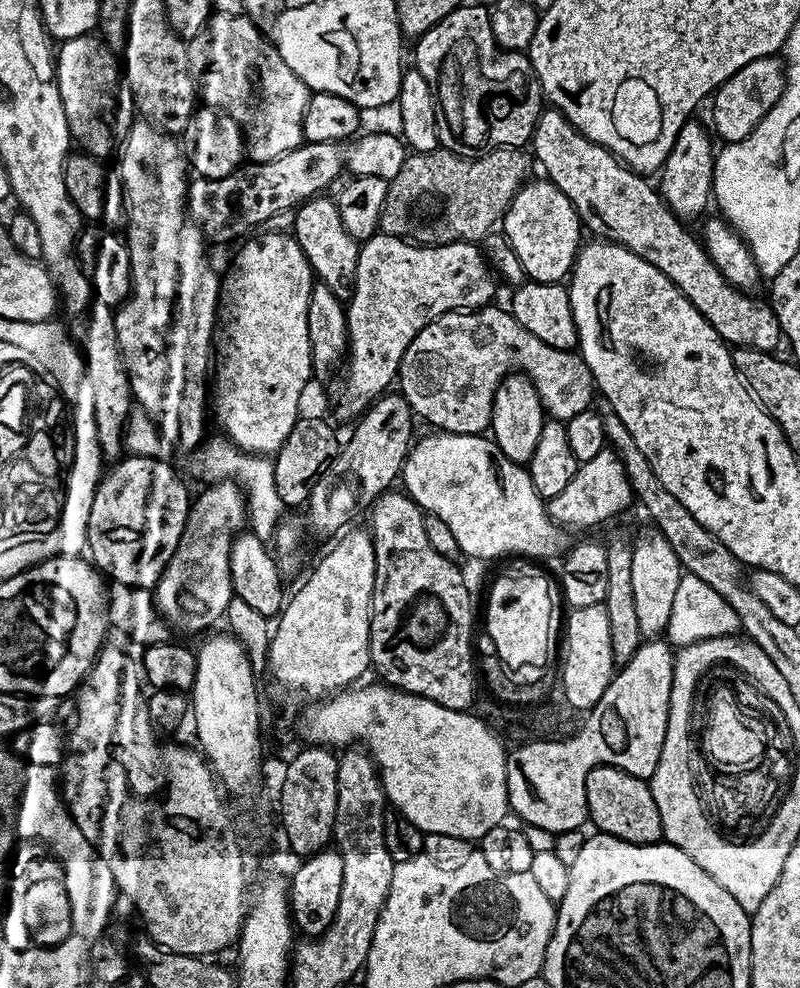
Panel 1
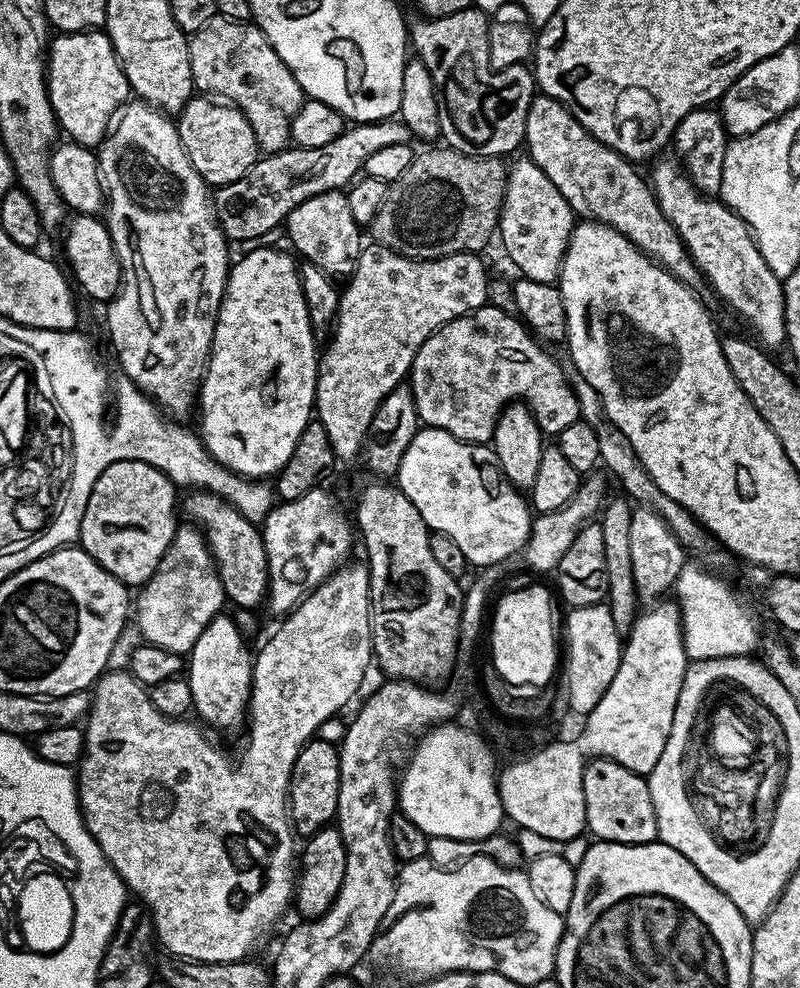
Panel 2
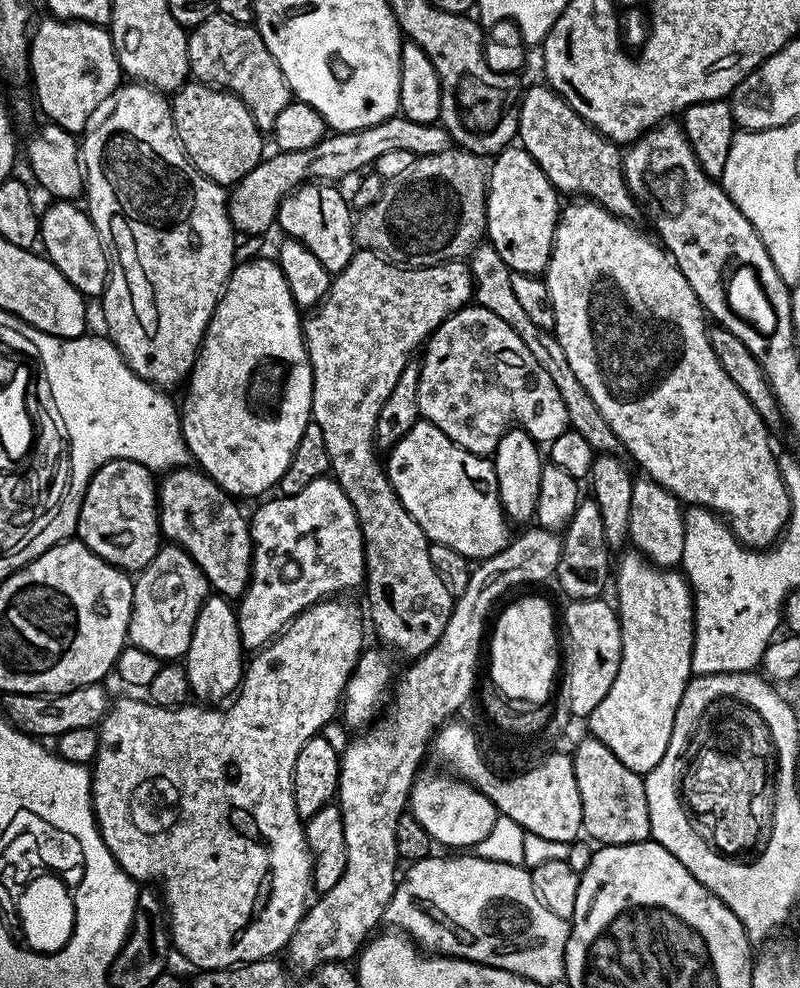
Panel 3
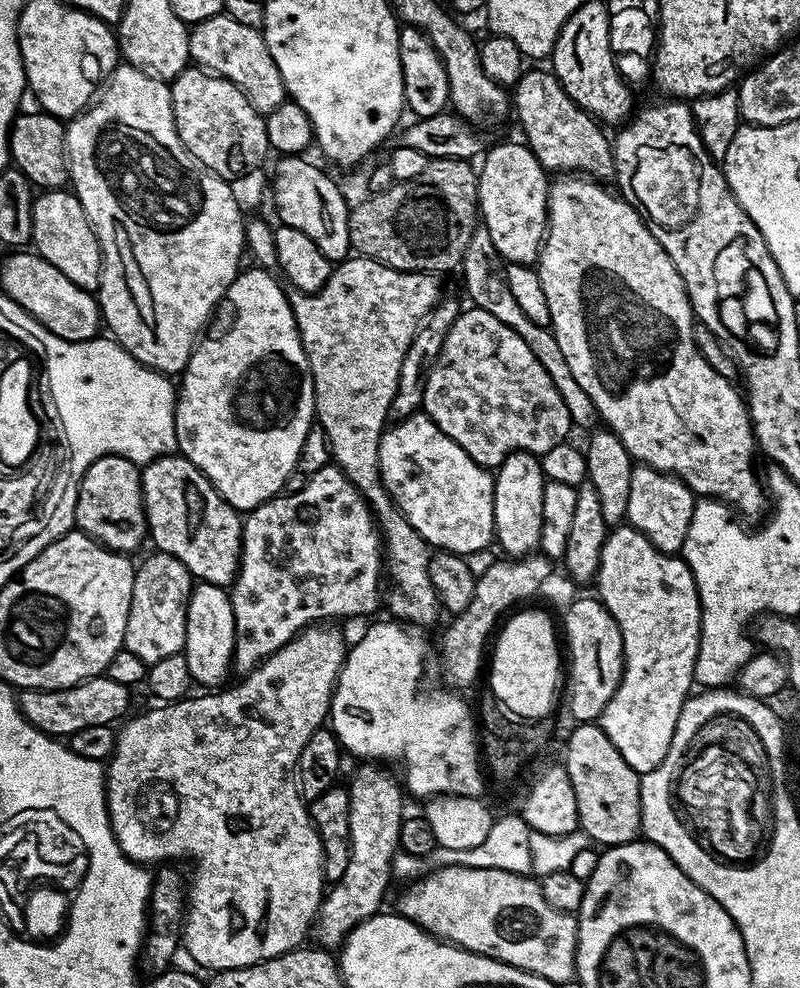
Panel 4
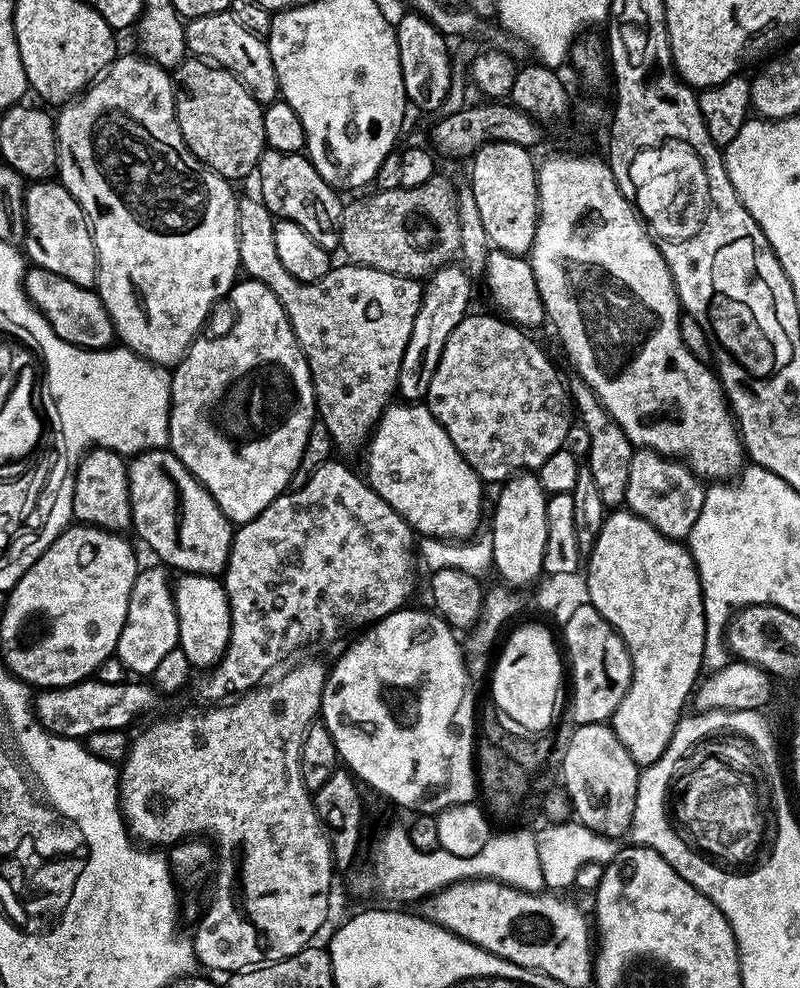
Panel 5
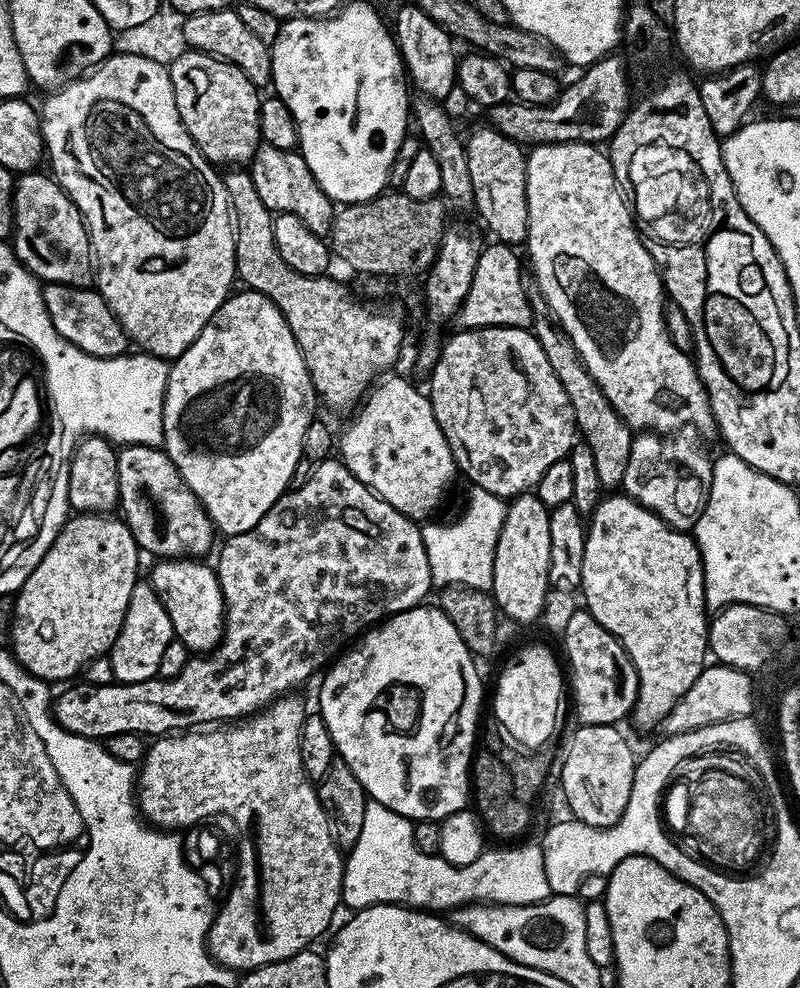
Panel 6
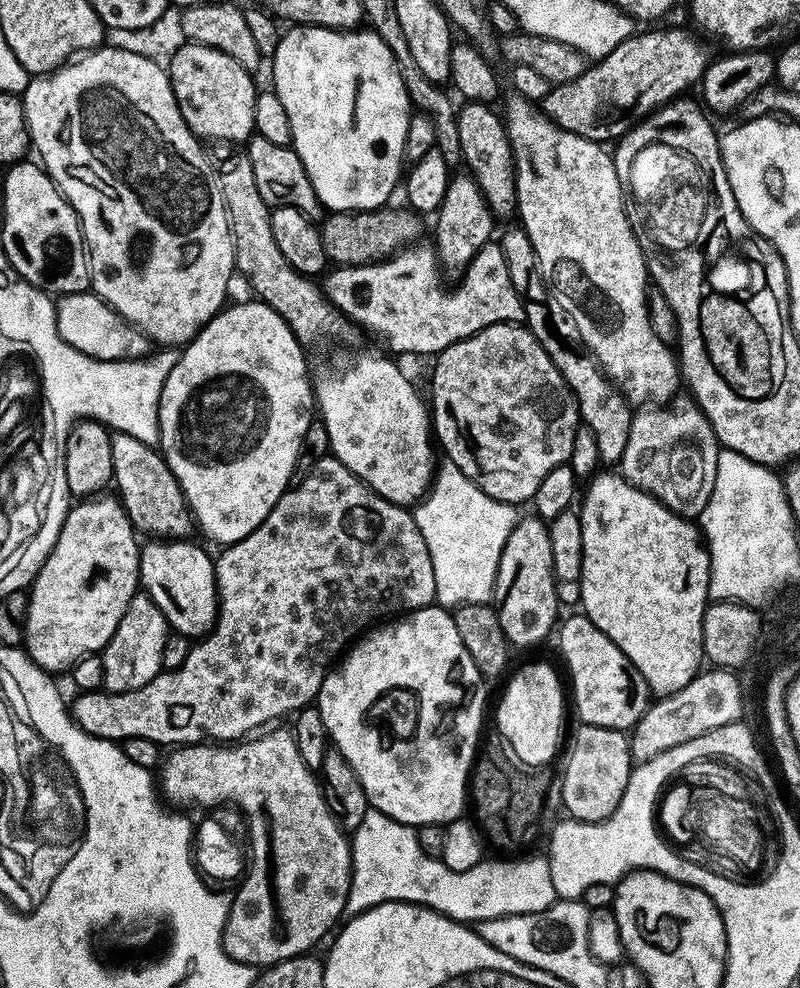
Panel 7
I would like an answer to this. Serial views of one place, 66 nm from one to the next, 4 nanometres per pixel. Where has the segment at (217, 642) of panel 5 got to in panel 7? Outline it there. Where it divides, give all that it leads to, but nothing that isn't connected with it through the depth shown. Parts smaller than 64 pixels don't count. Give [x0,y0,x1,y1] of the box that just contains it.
[139,539,218,638]

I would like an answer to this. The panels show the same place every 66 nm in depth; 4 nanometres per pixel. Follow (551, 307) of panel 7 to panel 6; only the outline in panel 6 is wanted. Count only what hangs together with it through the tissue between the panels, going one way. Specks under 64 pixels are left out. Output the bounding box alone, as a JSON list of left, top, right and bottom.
[531,294,633,489]

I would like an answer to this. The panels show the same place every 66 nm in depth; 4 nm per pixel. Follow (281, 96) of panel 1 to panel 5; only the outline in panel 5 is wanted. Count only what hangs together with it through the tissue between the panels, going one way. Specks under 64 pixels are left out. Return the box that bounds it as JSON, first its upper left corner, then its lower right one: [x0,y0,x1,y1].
[184,14,280,106]

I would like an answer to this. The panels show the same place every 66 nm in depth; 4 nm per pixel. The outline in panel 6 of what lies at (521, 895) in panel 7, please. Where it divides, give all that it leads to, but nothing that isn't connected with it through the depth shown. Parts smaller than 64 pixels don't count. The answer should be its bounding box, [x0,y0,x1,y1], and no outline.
[342,801,553,910]

